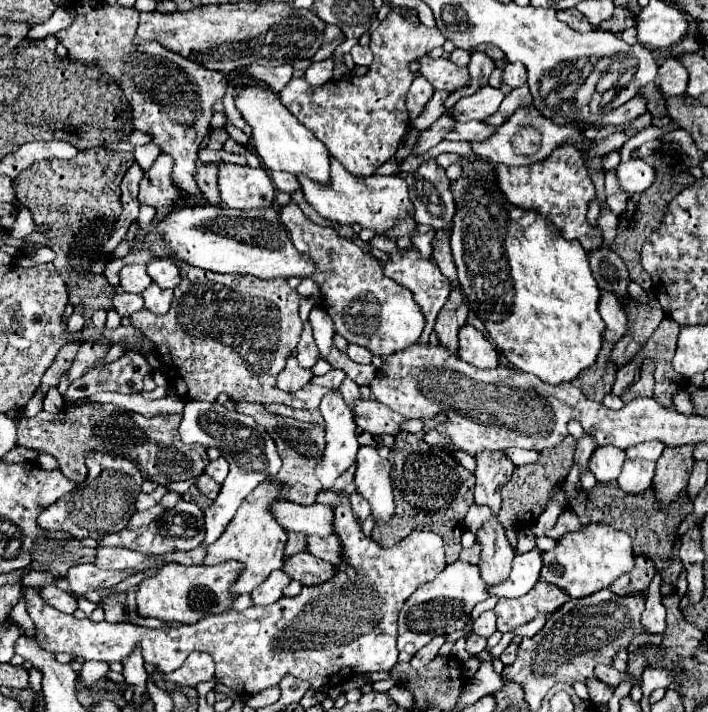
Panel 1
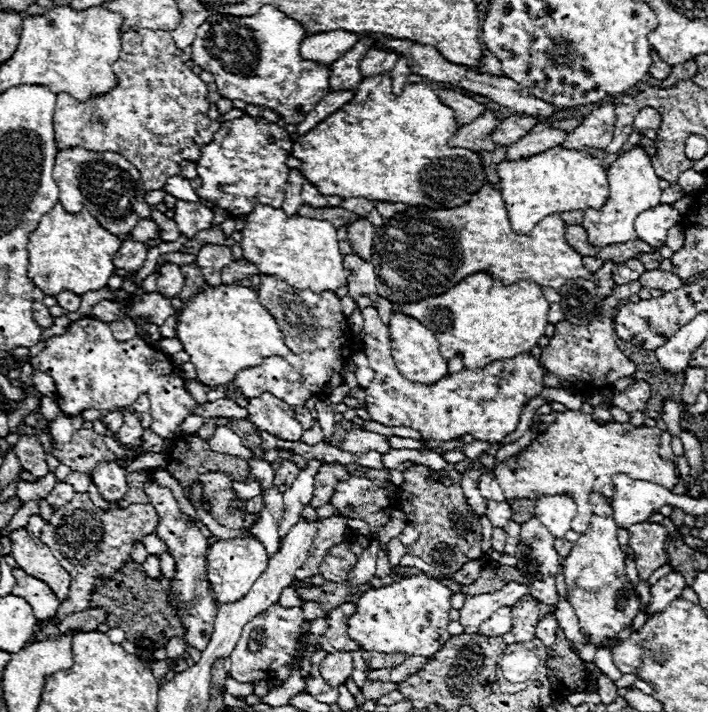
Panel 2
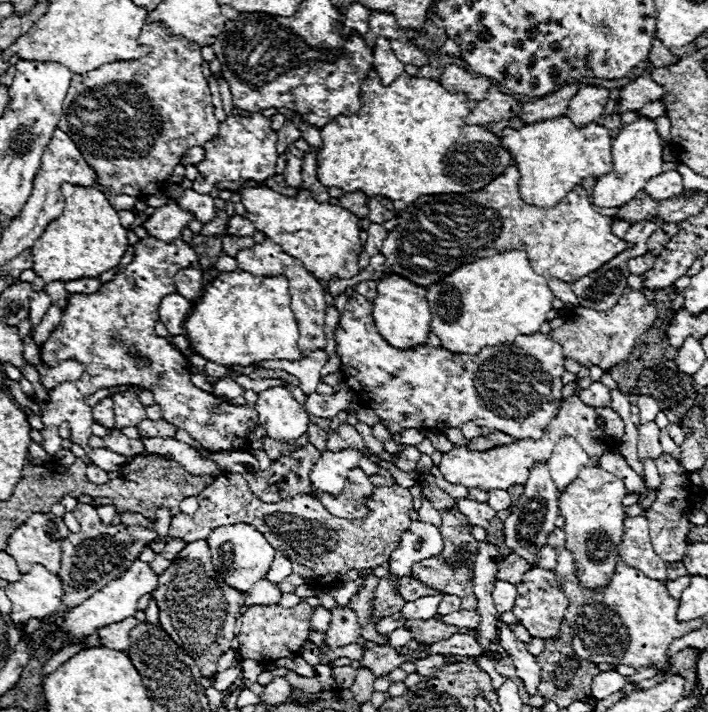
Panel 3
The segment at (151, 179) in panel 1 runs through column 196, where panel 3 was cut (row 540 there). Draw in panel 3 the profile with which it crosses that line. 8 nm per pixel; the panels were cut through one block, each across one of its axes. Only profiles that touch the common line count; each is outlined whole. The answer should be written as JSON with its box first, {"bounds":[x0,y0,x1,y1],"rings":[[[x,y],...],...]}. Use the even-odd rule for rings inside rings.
{"bounds":[154,540,244,678],"rings":[[[206,540],[188,544],[166,572],[160,574],[154,600],[160,608],[160,626],[194,658],[202,676],[212,678],[218,670],[218,658],[230,650],[230,642],[236,636],[236,614],[244,606],[244,594],[222,584],[222,578],[214,572],[210,562]]]}

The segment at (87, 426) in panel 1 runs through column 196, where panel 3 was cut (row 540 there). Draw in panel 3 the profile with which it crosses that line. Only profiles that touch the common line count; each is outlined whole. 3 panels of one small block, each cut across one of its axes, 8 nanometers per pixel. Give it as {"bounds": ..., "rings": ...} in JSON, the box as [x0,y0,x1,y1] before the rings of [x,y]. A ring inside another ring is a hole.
{"bounds":[412,474,478,610],"rings":[[[420,474],[418,476],[418,486],[422,488],[424,496],[430,500],[430,504],[440,512],[442,516],[442,536],[444,536],[444,552],[440,552],[438,556],[432,556],[432,558],[426,558],[426,560],[420,560],[418,564],[414,564],[412,568],[412,576],[416,580],[422,580],[424,584],[430,584],[434,588],[438,588],[440,592],[444,594],[454,594],[454,596],[460,596],[462,600],[462,610],[476,610],[476,596],[474,596],[474,590],[472,590],[472,578],[474,578],[474,560],[476,560],[476,554],[478,554],[478,544],[476,540],[472,538],[472,534],[468,532],[468,520],[466,516],[462,516],[456,506],[454,506],[454,500],[442,492],[434,480],[430,478],[432,474]]]}

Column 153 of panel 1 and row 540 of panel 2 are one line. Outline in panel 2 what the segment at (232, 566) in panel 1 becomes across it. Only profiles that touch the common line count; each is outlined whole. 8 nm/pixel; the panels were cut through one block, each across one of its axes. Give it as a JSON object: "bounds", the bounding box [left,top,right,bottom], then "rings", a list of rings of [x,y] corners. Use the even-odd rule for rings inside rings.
{"bounds":[564,496,640,648],"rings":[[[604,496],[592,504],[594,520],[590,522],[588,532],[580,534],[572,552],[564,558],[564,582],[584,640],[600,648],[606,638],[616,638],[632,624],[640,610],[640,598],[624,572],[624,552],[616,540],[618,526],[614,522],[612,508],[606,504]]]}

